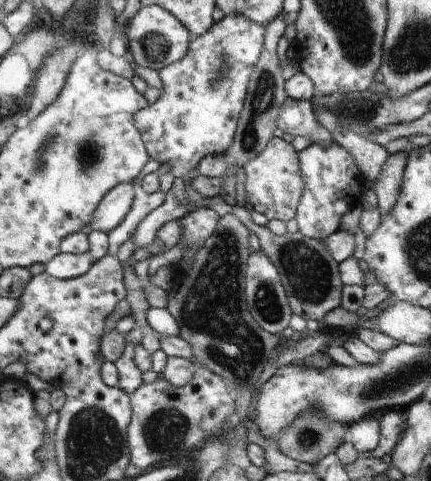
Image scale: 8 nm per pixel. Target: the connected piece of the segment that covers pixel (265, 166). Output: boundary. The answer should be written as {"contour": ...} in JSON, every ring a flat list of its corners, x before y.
{"contour":[[273,137,265,150,244,169,246,200,253,204,254,210,265,214,268,219,291,220,302,202,303,190,307,190,307,178,303,178,302,164,297,162,297,152,293,150,293,145]]}

